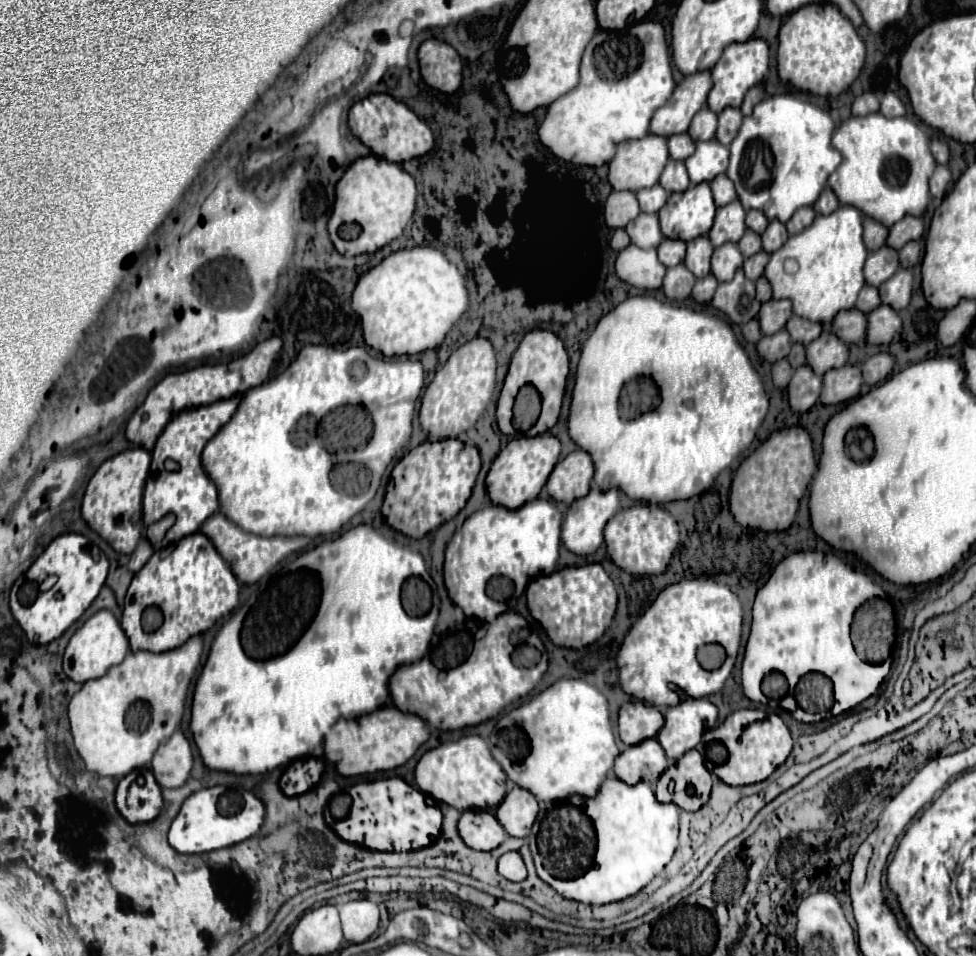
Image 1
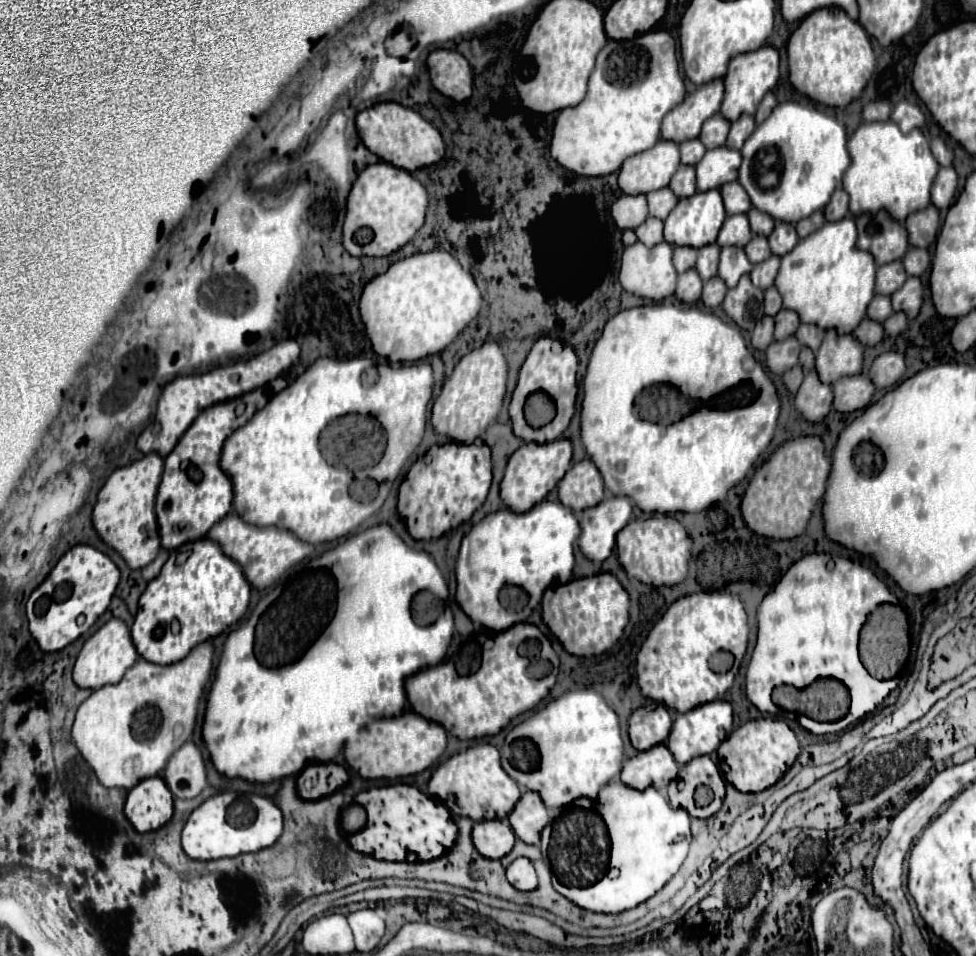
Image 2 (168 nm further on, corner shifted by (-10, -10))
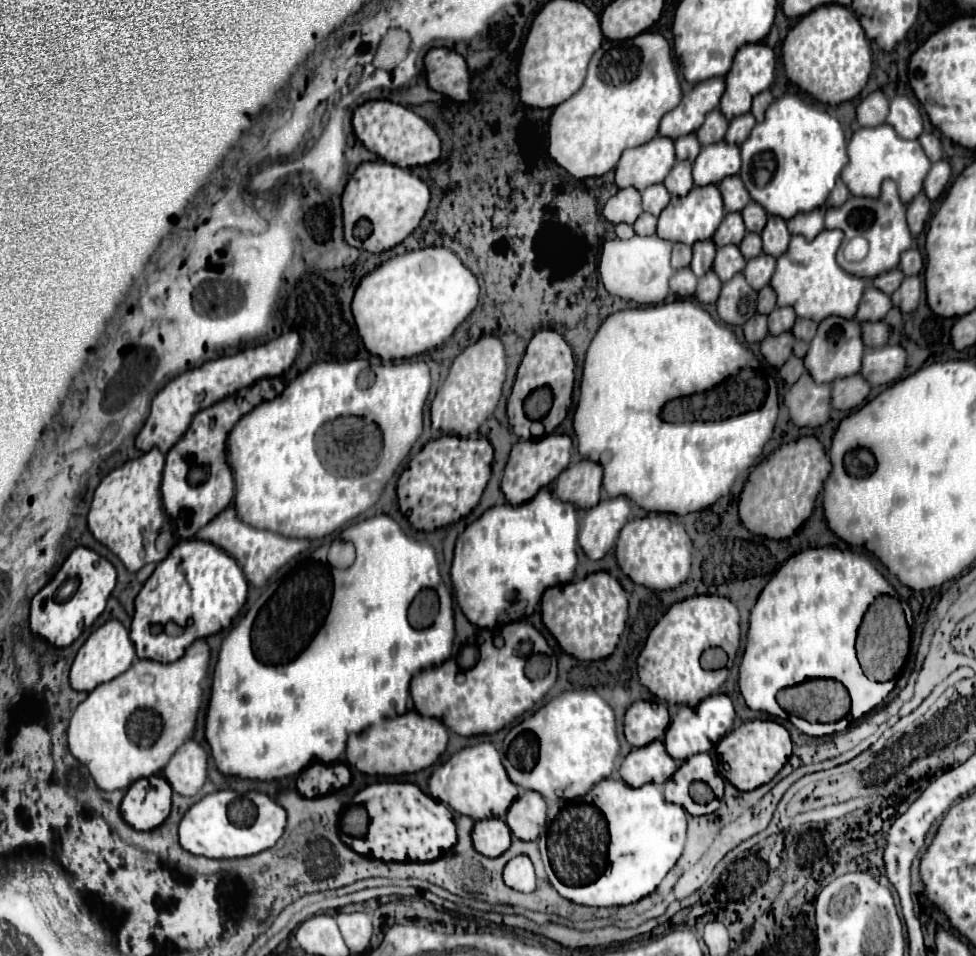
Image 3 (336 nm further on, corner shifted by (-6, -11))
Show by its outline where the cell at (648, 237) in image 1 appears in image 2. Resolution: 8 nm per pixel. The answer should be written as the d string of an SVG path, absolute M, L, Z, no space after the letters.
M649 216L645 220L645 224L641 224L635 230L635 234L647 248L653 248L653 244L661 244L663 242L663 220Z

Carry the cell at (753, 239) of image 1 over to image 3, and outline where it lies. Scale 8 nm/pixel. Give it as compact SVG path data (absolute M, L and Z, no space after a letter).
M747 233L747 235L743 237L739 249L741 249L741 253L743 253L745 259L753 259L753 257L761 255L761 253L763 253L761 235L757 235L757 233Z

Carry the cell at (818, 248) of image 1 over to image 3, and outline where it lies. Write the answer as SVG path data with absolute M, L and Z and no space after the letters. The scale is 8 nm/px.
M821 231L813 241L807 241L805 237L791 237L789 249L777 259L777 269L771 277L771 287L777 293L777 305L785 307L791 305L797 313L797 317L823 321L825 317L837 315L845 319L853 319L857 313L859 299L863 295L863 289L867 285L865 279L853 277L845 273L837 261L835 253L843 241L841 231Z

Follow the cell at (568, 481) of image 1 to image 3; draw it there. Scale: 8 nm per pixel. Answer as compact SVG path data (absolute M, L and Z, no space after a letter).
M585 459L581 463L569 465L561 477L557 477L555 493L561 501L569 501L579 509L591 509L599 503L603 469L601 465Z

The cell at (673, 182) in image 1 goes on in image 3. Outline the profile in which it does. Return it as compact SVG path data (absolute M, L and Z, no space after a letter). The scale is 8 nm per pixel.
M677 161L671 173L665 177L663 185L669 189L671 195L683 197L693 189L693 177L691 177L691 163L689 161Z

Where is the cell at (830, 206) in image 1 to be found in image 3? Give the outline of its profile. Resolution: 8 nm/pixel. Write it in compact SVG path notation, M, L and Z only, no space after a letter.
M837 179L835 189L829 193L827 207L839 207L839 205L843 205L843 203L847 201L847 197L849 197L849 189L847 189L847 185L845 185L841 179Z

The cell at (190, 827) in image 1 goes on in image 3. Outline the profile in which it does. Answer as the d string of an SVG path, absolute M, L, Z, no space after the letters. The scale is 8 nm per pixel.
M215 791L195 803L179 823L179 843L193 855L211 859L233 859L249 857L273 847L285 829L287 813L281 805L269 799L265 793L237 793L237 791Z

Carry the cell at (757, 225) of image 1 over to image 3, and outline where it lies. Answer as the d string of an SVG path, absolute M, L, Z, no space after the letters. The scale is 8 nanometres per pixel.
M751 201L741 211L741 215L743 215L743 221L745 221L747 231L753 231L753 233L761 233L763 231L763 227L767 223L767 213L765 213L765 209L761 205L757 205L755 201Z

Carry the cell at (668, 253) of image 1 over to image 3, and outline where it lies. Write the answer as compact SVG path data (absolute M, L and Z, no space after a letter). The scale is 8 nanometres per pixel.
M675 243L673 245L673 255L671 255L671 267L673 269L683 269L683 267L689 267L689 263L691 263L691 247Z

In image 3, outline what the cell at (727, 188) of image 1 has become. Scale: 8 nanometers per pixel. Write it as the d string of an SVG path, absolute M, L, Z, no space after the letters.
M739 175L725 177L725 181L721 181L717 187L721 191L721 197L723 197L727 213L741 211L751 201L751 197L749 197L749 193L747 193L747 189L745 189L745 185L743 185Z

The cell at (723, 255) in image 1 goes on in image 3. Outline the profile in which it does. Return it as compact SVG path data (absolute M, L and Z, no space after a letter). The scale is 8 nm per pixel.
M725 245L717 249L717 257L713 261L713 271L719 275L719 279L725 283L729 281L735 273L743 271L745 267L745 257L741 255L737 245Z

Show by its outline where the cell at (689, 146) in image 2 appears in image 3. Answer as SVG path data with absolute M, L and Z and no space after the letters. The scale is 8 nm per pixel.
M695 133L675 139L675 155L677 155L677 159L695 161L697 155L699 155L699 151L701 151L701 145L699 145Z

